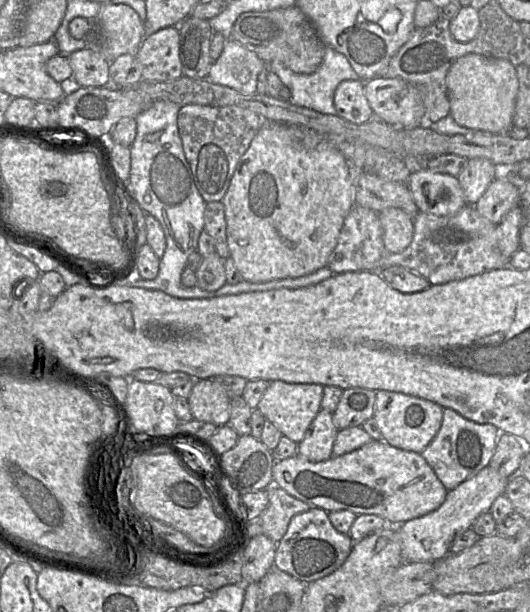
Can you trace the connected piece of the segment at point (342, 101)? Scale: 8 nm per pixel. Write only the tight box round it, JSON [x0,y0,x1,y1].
[334,79,374,125]

